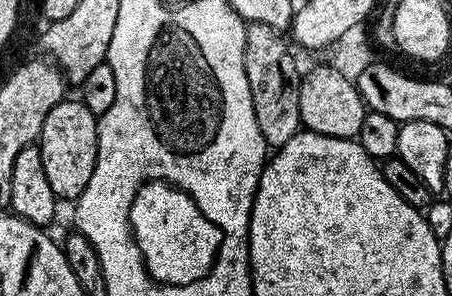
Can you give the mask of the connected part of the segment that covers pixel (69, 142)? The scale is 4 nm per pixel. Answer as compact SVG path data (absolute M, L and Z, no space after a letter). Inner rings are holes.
M79 99L60 101L46 115L46 123L42 123L38 138L42 168L46 170L50 191L54 191L61 202L79 199L82 191L86 191L86 183L90 183L90 175L94 175L97 128L98 118Z

